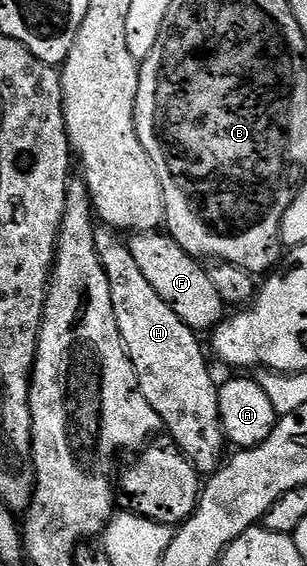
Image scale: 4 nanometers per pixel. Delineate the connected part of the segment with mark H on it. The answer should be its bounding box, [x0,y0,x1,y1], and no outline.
[95,227,226,475]

